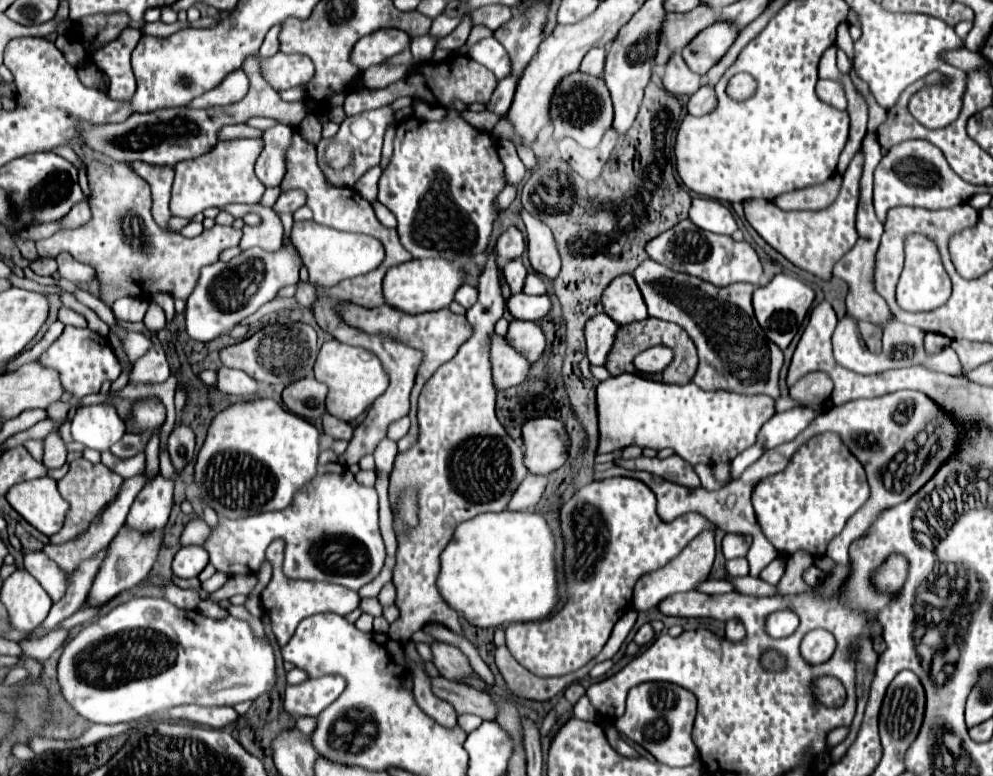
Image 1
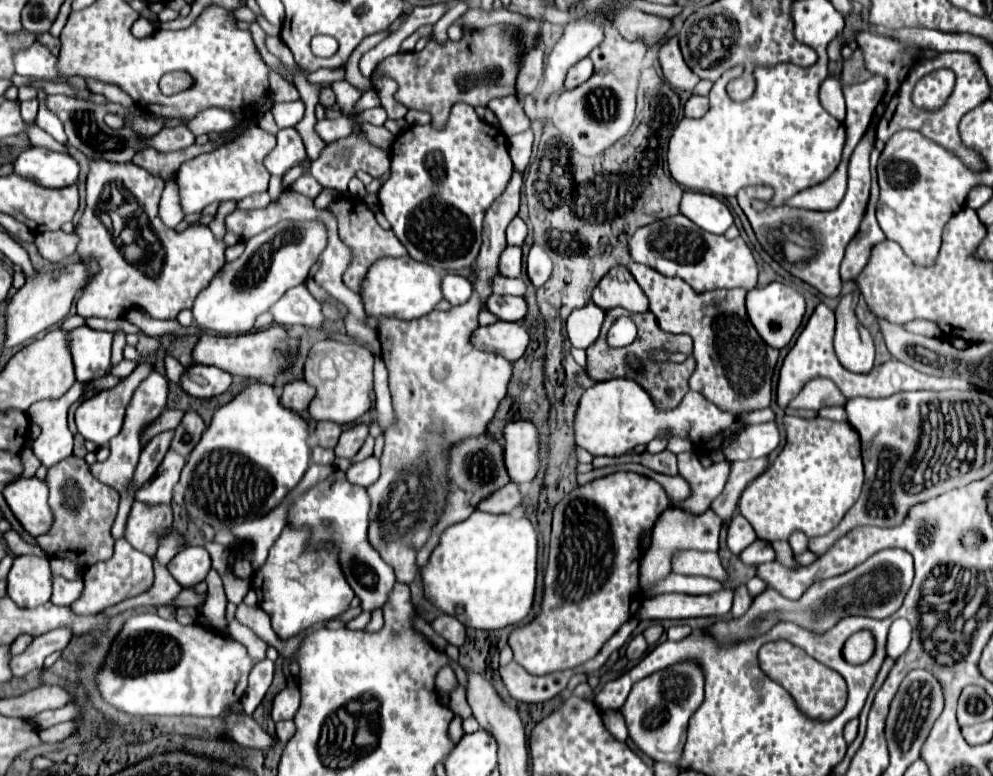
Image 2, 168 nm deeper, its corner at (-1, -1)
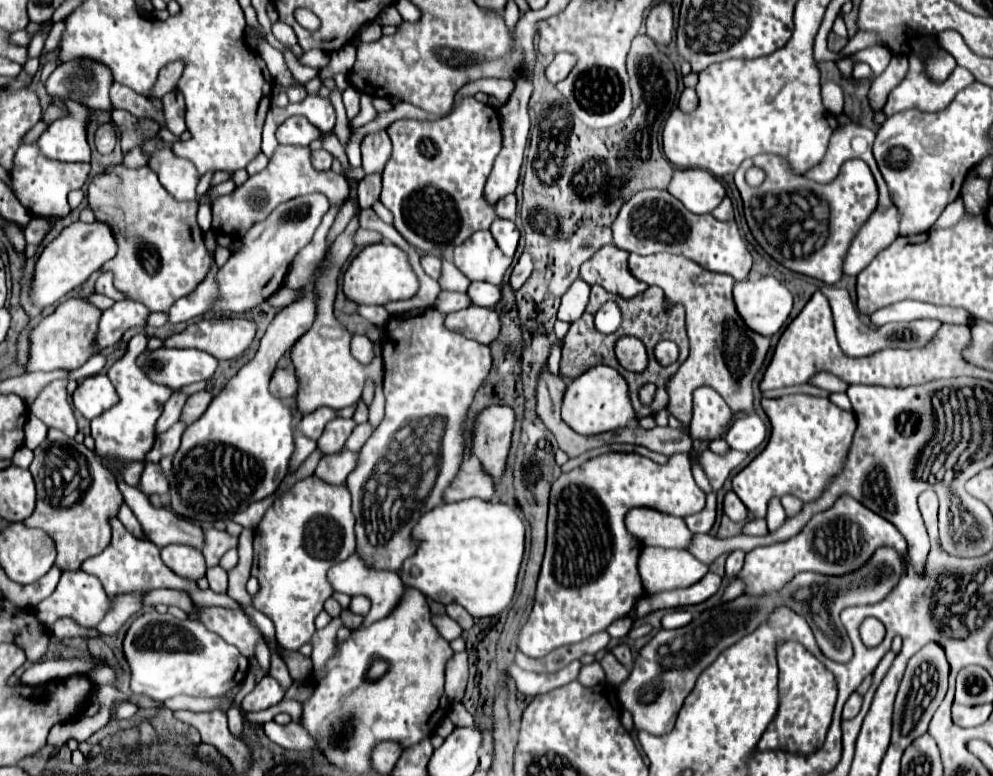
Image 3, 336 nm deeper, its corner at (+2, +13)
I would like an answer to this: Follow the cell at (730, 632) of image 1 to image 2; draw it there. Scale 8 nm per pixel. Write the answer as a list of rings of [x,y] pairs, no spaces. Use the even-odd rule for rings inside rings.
[[[740,584],[736,590],[734,590],[734,604],[732,604],[732,616],[742,616],[748,606],[752,604],[752,598],[746,590],[746,584]]]

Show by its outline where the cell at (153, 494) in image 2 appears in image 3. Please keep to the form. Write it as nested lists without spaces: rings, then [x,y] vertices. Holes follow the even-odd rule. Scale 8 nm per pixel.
[[[177,422],[177,424],[173,424],[165,434],[159,434],[159,436],[155,438],[153,448],[147,452],[145,462],[159,462],[159,460],[165,458],[165,456],[173,456],[173,454],[179,450],[183,430],[185,430],[185,424],[183,424],[183,422]]]

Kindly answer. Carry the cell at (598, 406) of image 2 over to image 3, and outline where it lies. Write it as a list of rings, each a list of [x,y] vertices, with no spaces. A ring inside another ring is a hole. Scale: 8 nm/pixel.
[[[603,364],[589,368],[585,374],[575,378],[573,384],[567,388],[565,398],[563,398],[561,418],[577,434],[583,434],[583,436],[593,436],[593,434],[603,434],[609,430],[635,426],[637,414],[635,414],[631,398],[629,398],[627,380],[615,368],[609,368]]]

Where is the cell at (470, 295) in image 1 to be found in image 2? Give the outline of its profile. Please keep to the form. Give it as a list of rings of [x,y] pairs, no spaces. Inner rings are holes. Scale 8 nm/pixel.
[[[444,274],[440,288],[444,290],[444,300],[448,300],[452,306],[462,304],[472,294],[472,284],[468,284],[468,280],[458,274]]]

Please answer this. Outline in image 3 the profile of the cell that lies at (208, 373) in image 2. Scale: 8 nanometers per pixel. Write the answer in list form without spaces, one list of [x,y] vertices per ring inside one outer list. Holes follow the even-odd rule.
[[[153,350],[143,366],[143,372],[157,384],[179,390],[187,384],[213,378],[217,358],[201,350]]]

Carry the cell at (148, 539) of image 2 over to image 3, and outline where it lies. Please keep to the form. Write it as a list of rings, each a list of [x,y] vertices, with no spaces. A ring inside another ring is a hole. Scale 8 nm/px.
[[[145,464],[145,470],[143,470],[143,476],[141,476],[141,482],[137,486],[143,494],[147,496],[163,496],[169,492],[169,482],[167,478],[163,476],[163,470],[159,464]]]

